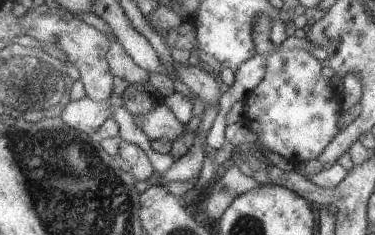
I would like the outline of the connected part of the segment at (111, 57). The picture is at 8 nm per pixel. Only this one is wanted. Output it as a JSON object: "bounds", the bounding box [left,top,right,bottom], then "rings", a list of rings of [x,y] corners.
{"bounds":[106,41,149,86],"rings":[[[118,41],[110,43],[110,47],[106,51],[106,63],[110,67],[112,76],[124,79],[128,86],[149,81],[149,74],[132,62],[128,53],[126,53],[124,47]]]}

